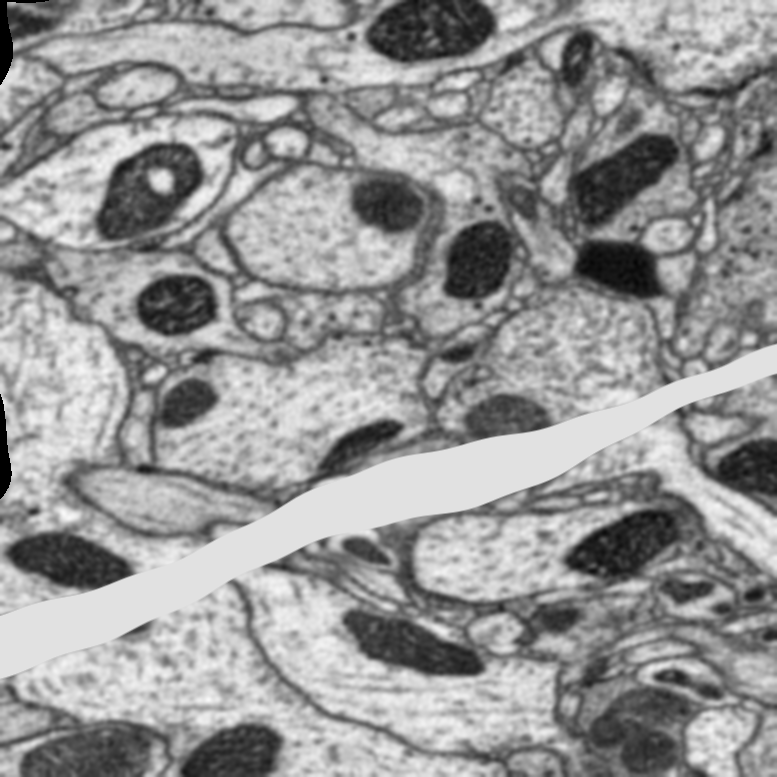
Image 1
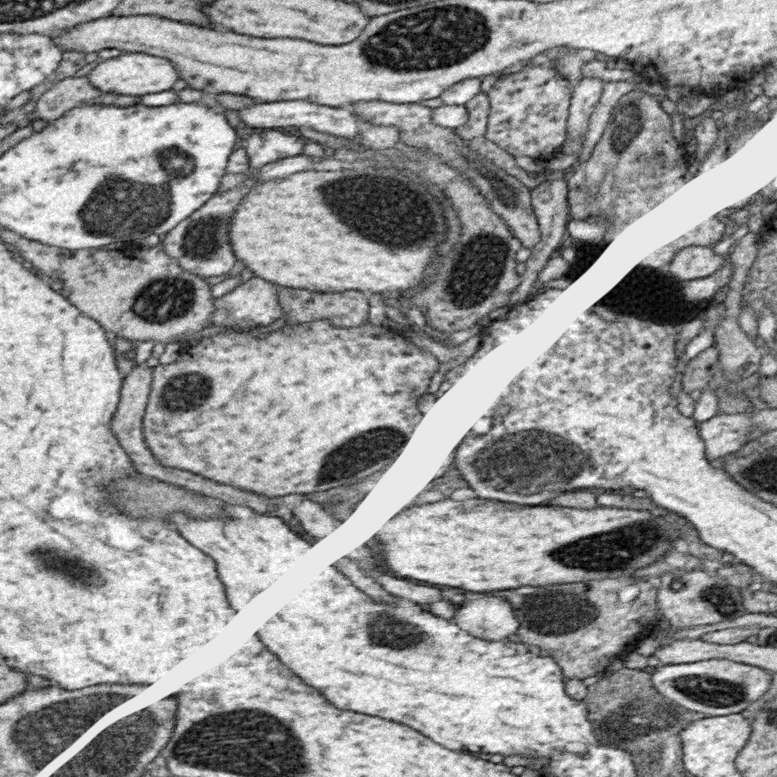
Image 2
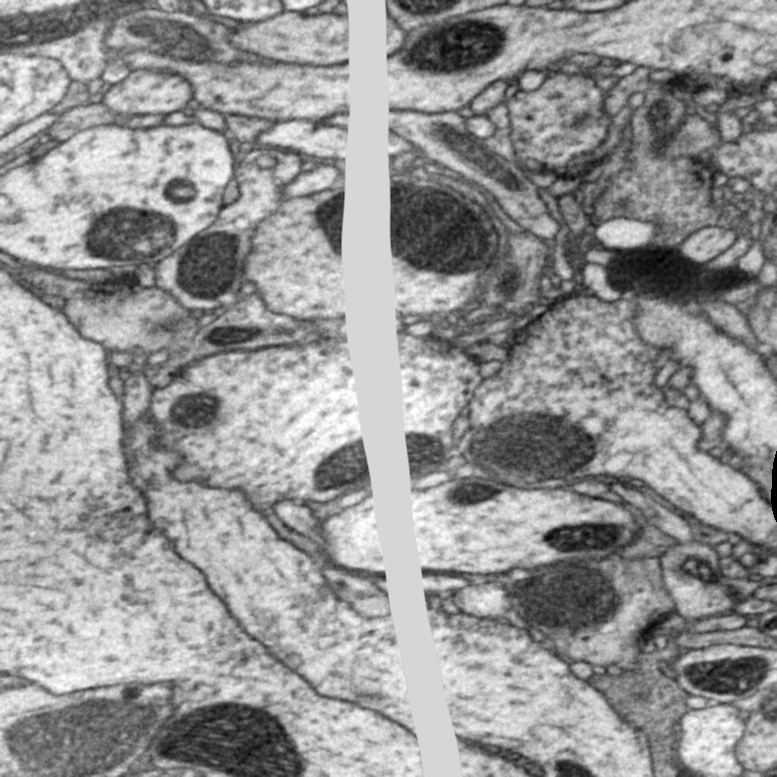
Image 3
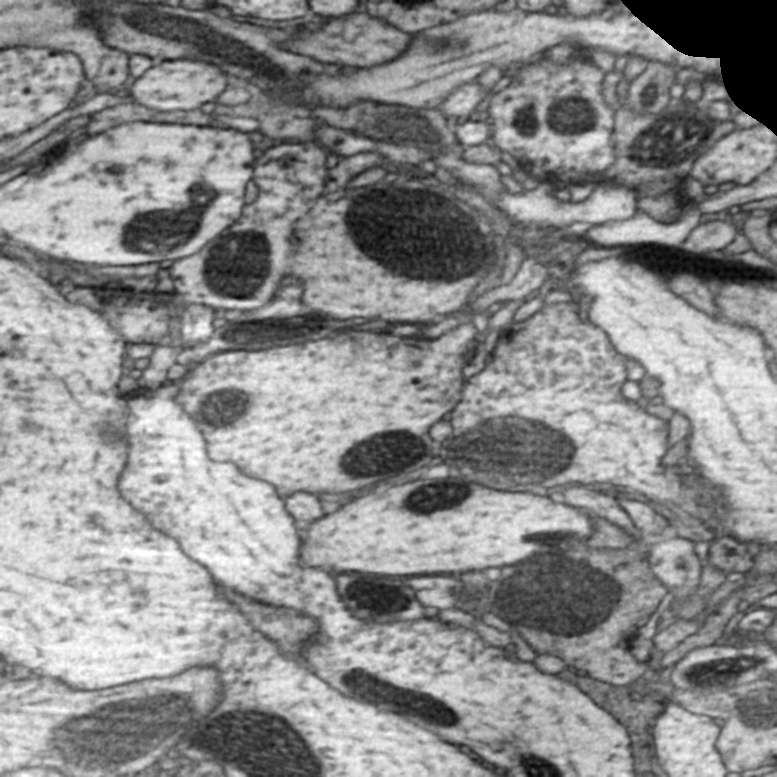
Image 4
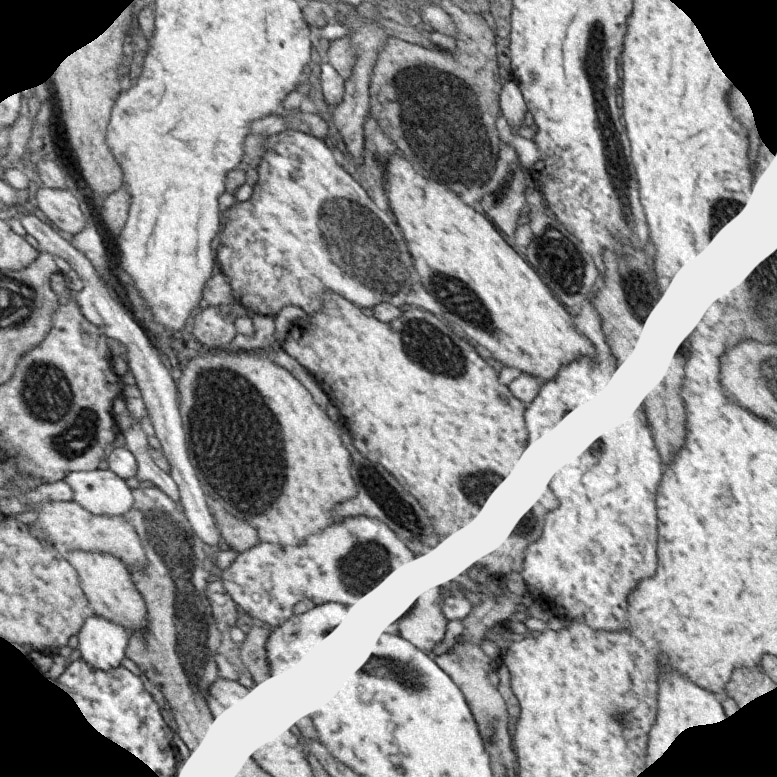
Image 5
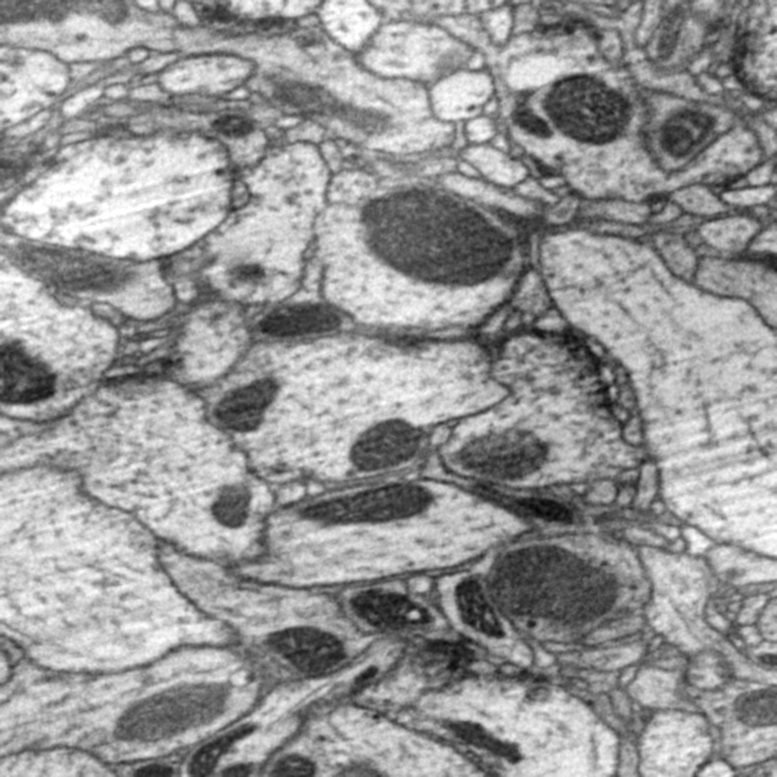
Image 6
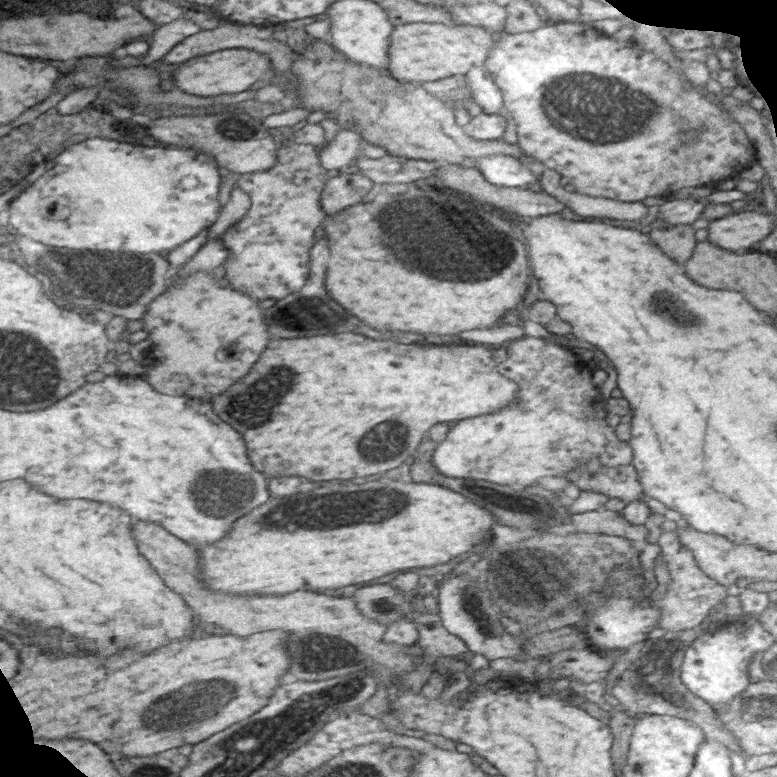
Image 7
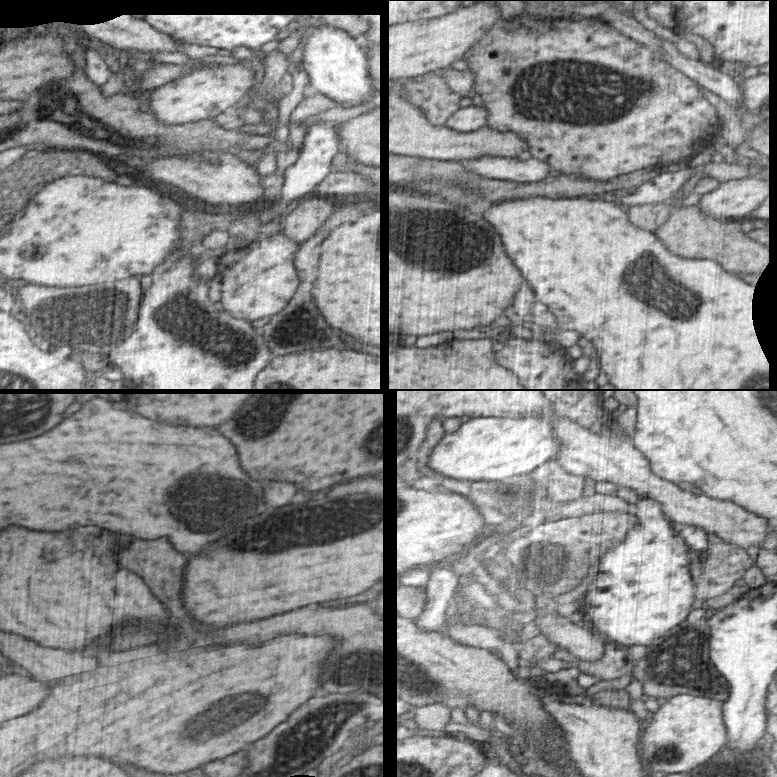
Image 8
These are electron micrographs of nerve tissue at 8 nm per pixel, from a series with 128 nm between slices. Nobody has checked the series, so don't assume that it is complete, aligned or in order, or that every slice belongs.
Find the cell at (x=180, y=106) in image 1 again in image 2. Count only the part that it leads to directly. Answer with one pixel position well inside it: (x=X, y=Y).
(x=335, y=122)

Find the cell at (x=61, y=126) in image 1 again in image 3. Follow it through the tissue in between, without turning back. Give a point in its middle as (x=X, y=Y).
(x=78, y=119)

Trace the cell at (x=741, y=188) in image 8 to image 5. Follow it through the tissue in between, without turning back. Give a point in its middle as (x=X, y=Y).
(x=62, y=206)

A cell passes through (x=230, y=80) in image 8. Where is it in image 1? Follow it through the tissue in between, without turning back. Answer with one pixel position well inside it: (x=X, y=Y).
(x=145, y=85)

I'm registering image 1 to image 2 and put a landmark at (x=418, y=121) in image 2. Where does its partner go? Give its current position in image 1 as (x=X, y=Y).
(x=421, y=109)

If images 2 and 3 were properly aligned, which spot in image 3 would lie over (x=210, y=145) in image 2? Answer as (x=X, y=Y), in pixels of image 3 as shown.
(x=208, y=169)

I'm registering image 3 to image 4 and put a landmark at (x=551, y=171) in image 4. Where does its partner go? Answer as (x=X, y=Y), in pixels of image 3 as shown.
(x=566, y=170)

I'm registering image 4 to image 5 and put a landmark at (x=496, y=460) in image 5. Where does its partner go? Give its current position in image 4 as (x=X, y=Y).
(x=251, y=435)

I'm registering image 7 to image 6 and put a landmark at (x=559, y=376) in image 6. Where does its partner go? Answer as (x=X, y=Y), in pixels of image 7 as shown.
(x=559, y=376)

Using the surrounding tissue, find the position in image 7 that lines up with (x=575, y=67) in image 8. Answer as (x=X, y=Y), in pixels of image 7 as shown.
(x=609, y=83)

